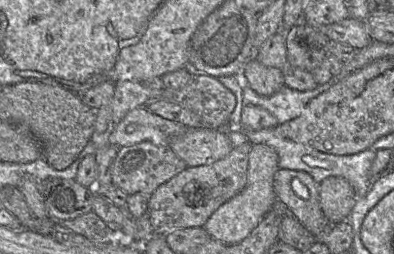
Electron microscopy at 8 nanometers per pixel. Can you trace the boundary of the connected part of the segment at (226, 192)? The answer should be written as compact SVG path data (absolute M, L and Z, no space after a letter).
M249 141L234 147L224 158L213 163L188 167L161 184L149 197L148 210L155 235L183 228L204 227L209 217L225 202L243 190L247 183Z

